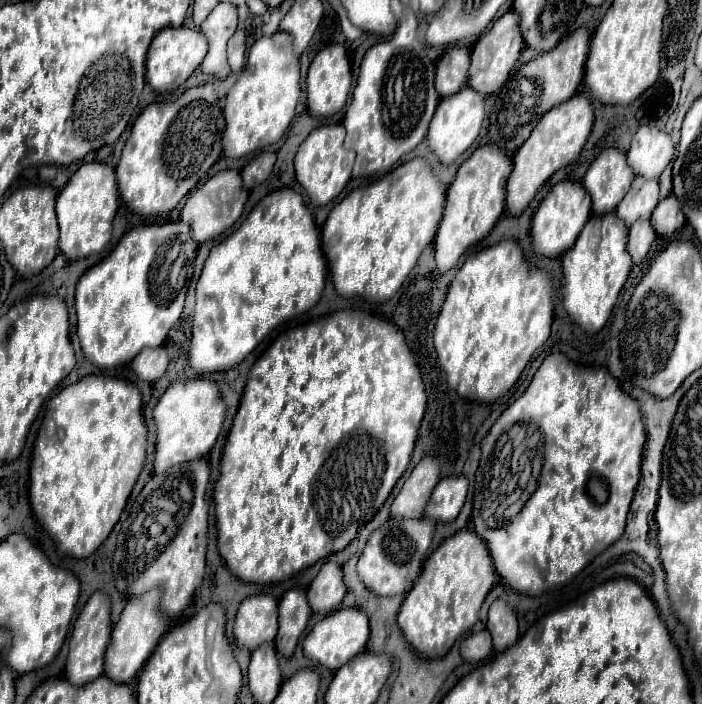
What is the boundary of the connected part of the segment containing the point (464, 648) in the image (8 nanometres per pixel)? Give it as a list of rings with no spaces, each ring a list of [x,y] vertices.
[[[488,630],[474,632],[474,634],[466,636],[460,644],[460,654],[468,662],[480,662],[490,652],[492,652],[492,638],[490,638]]]

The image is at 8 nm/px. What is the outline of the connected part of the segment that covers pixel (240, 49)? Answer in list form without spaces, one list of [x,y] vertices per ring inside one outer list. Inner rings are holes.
[[[236,32],[234,38],[230,40],[228,46],[228,62],[232,72],[240,72],[244,66],[244,54],[246,54],[246,44],[244,44],[244,32]]]

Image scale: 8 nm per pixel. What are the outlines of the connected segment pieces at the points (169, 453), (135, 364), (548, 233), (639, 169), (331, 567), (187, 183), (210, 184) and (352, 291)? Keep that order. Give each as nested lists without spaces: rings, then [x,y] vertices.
[[[196,378],[170,384],[154,408],[154,422],[156,422],[154,474],[162,474],[176,464],[208,456],[220,434],[224,416],[226,416],[226,404],[222,402],[220,390],[212,380]]]
[[[164,346],[160,348],[150,348],[150,350],[142,350],[134,360],[132,360],[132,370],[138,374],[138,378],[142,378],[144,382],[156,382],[168,366],[168,352]]]
[[[560,182],[556,184],[550,194],[542,200],[542,204],[538,206],[534,218],[532,218],[532,250],[538,256],[546,256],[546,258],[558,258],[562,256],[566,250],[570,250],[570,246],[574,246],[578,234],[582,232],[582,226],[588,222],[590,218],[590,196],[586,194],[586,190],[582,190],[582,184],[578,182]]]
[[[644,124],[634,134],[626,156],[636,176],[658,178],[674,156],[674,144],[670,134],[656,126]]]
[[[326,562],[308,588],[308,602],[312,612],[328,614],[342,602],[346,586],[342,580],[342,568],[336,562]]]
[[[212,82],[186,90],[174,102],[146,106],[136,118],[116,166],[120,198],[140,216],[168,214],[222,156],[222,134],[224,114]]]
[[[224,170],[218,172],[216,176],[212,176],[206,184],[202,184],[200,188],[192,190],[184,208],[182,208],[182,216],[180,220],[186,222],[192,228],[192,236],[198,244],[212,240],[216,236],[220,236],[224,230],[232,228],[236,224],[236,220],[242,216],[244,212],[244,204],[248,198],[248,190],[242,184],[240,172],[238,170]]]
[[[414,158],[384,178],[352,190],[336,204],[322,230],[322,250],[336,292],[368,302],[390,300],[416,266],[422,250],[434,240],[444,196],[446,188],[436,180],[430,164]]]

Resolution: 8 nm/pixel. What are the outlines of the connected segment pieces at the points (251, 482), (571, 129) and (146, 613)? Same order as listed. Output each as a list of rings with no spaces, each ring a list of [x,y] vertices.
[[[338,310],[316,322],[296,326],[294,340],[290,340],[290,344],[278,342],[272,348],[269,346],[256,360],[248,374],[238,412],[234,416],[234,424],[226,438],[226,446],[220,462],[220,478],[212,494],[216,506],[218,552],[224,558],[228,570],[244,582],[274,584],[288,580],[296,572],[312,566],[314,562],[326,558],[332,552],[344,550],[356,538],[358,530],[374,518],[374,514],[386,502],[392,488],[408,468],[424,410],[426,410],[426,390],[420,376],[420,368],[410,348],[406,346],[402,330],[384,318],[360,310]]]
[[[584,94],[572,96],[562,106],[546,112],[546,116],[536,124],[530,138],[514,156],[514,170],[508,178],[508,194],[506,194],[506,212],[510,216],[520,216],[522,210],[536,196],[538,188],[560,168],[576,162],[594,124],[594,108]]]
[[[150,590],[144,596],[130,598],[120,614],[120,620],[114,624],[110,646],[106,650],[106,662],[104,662],[104,674],[108,678],[114,678],[114,682],[128,684],[140,672],[140,668],[156,648],[160,636],[164,634],[168,618],[158,610],[158,594],[160,590]]]

